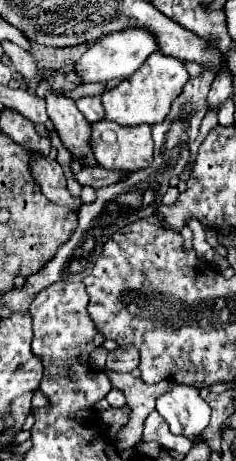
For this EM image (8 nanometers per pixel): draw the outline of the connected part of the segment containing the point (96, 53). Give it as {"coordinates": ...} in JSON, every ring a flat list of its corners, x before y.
{"coordinates":[[132,29,124,33,106,35,100,41,92,43,88,51,74,63,74,73,80,77,80,83,106,83,110,79,126,79,154,51,156,51,156,41,152,33,146,33,144,29]]}

